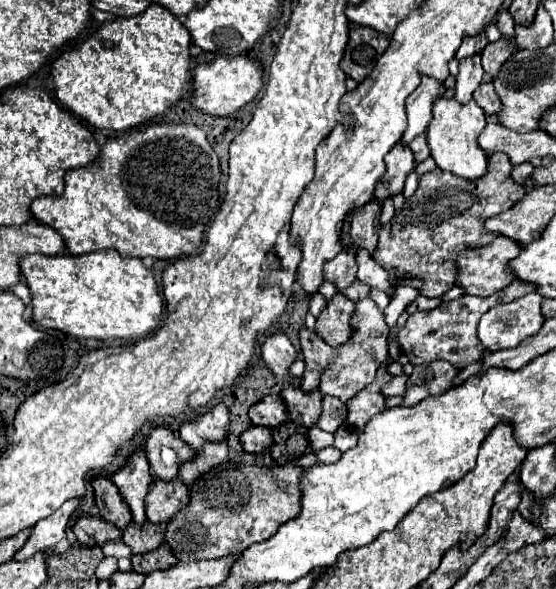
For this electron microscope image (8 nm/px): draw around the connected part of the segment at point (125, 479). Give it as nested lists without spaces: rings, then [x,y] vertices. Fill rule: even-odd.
[[[134,450],[128,458],[128,464],[112,474],[112,482],[118,486],[126,504],[130,506],[134,522],[146,522],[144,498],[150,488],[150,466],[144,450]]]

